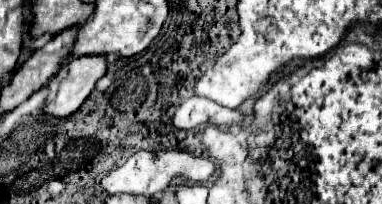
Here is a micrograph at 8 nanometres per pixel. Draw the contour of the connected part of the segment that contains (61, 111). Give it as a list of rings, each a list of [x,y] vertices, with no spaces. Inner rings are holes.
[[[82,56],[70,58],[66,66],[52,76],[48,86],[48,96],[42,112],[54,118],[72,116],[78,106],[88,98],[94,84],[106,74],[106,58]]]

